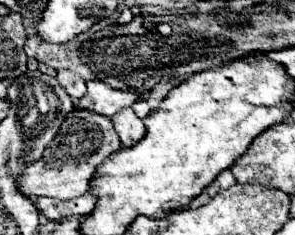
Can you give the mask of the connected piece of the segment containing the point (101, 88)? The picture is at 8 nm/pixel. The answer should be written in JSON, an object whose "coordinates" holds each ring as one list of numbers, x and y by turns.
{"coordinates":[[94,79,94,81,86,81,86,95,80,97,78,107,80,109,92,109,96,113,102,113,106,117,114,115,116,111,130,107,136,99,140,99,140,93,132,93,132,91,118,91,112,89,110,85]]}

